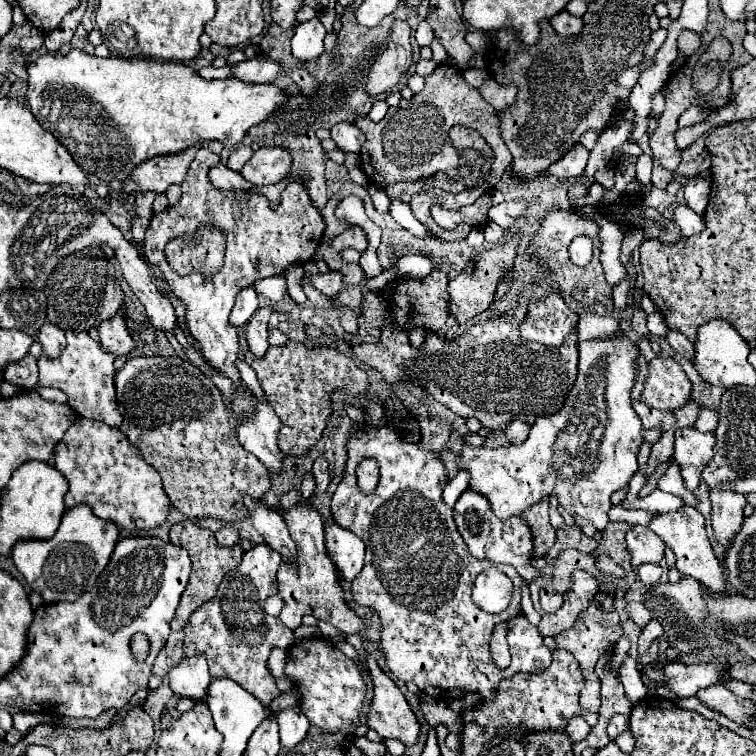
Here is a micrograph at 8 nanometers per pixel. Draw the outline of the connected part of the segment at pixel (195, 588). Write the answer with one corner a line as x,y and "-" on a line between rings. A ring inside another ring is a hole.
183,520
183,522
177,522
171,526
171,542
173,544
179,544
181,548
185,548
193,560
193,572
191,572
191,578
189,578
189,584
181,596
181,602
179,602
179,608
177,608
177,614
171,622
171,630
181,630
189,618
189,614
199,608
203,602
211,600
217,592
217,586
221,584
221,578
225,576
225,572
229,572
231,568
235,568
243,556
243,550
239,544
231,546
231,548
223,548
217,544
215,540
215,534
209,530
209,528
201,528
197,526
195,522
191,520

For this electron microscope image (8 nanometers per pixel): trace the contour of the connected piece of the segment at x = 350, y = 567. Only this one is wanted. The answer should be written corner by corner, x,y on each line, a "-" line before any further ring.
333,516
325,518
325,522
327,522
325,524
327,550
331,552
331,558
337,564
343,578
351,582
363,568
365,544
351,530
339,526

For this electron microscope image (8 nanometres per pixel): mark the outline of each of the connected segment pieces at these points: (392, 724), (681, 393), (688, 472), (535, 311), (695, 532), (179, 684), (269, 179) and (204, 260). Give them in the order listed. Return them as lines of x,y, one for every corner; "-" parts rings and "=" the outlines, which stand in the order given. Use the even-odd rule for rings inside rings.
367,658
367,668
373,678
373,706
369,710
369,728
377,730
385,740
393,738
405,746
413,746
421,734
421,724
407,704
397,684
379,668
375,658
=
657,356
649,362
649,374
639,400
659,410
683,408
691,400
691,382
673,358
=
693,426
675,432
673,458
679,462
681,470
685,470
685,486
689,490
699,486
701,472
713,456
713,444
715,444
713,432
703,434
=
553,290
529,302
527,316
519,324
519,334
523,340
537,342
545,348
559,348
565,344
565,338
575,332
577,322
579,316
567,308
559,290
=
683,506
675,512
655,512
653,518
649,520
647,528
651,528
673,550
673,554
677,556
677,568
681,574
691,576
691,578
703,582
707,588
717,590
717,592
725,588
723,568
713,554
711,542
705,532
705,518
699,510
695,510
693,506
=
205,656
181,658
177,666
169,670
169,686
175,694
183,698
203,698
207,694
207,686
211,682
211,674
207,672
=
259,148
241,168
241,174
257,186
277,184
289,176
291,154
285,148
=
211,224
199,226
197,234
185,234
167,244
165,256
179,274
199,270
203,274
215,274
223,264
225,236

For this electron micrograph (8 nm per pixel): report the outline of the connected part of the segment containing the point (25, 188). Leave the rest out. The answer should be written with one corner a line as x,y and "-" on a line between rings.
15,176
15,184
19,186
21,194
27,196
27,198
33,198
33,196
39,196
39,194
45,194
49,192
49,184
37,184
37,182
31,182
31,180
23,180
19,176

